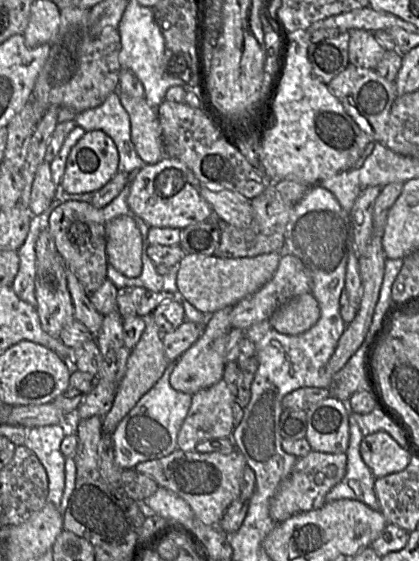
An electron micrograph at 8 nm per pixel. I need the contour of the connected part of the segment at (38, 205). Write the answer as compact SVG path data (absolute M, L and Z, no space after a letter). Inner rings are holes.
M43 161L37 168L32 184L29 213L41 215L54 201L56 185L52 180L50 164Z

